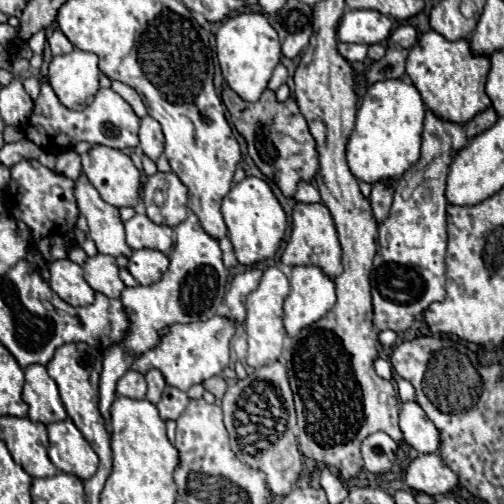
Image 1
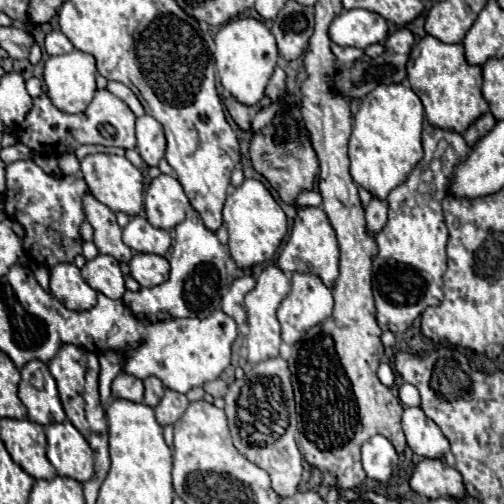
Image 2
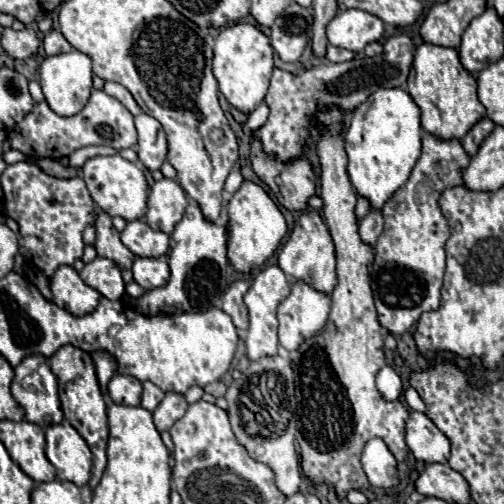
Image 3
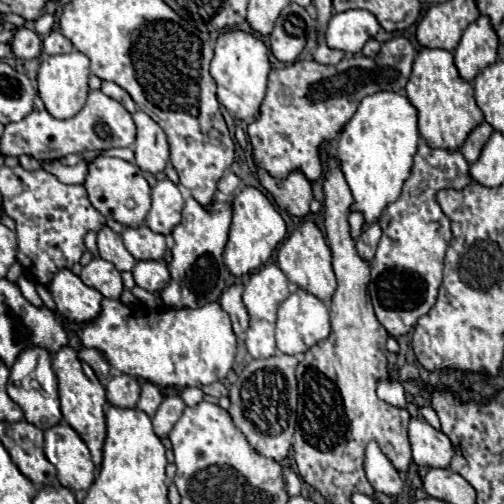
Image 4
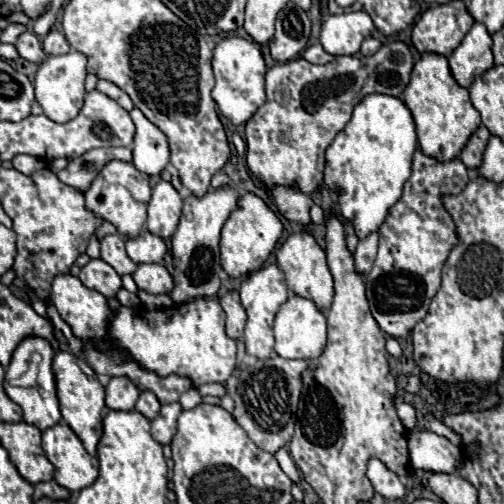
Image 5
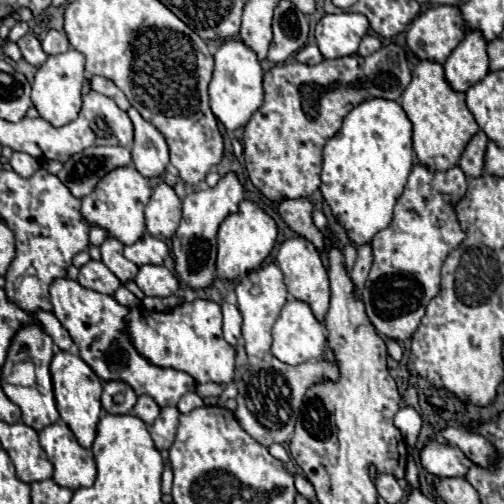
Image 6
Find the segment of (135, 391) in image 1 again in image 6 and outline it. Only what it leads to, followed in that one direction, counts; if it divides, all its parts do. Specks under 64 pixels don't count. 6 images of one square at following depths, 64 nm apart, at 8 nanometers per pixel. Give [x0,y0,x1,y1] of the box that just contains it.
[102,382,136,414]

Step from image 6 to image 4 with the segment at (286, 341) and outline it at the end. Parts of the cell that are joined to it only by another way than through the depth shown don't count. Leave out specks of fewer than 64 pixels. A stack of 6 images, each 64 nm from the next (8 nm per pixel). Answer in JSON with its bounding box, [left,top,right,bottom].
[276,290,330,356]

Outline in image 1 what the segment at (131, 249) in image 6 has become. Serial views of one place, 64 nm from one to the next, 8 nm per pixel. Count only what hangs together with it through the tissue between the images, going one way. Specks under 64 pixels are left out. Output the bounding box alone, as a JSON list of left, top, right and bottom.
[124,214,172,252]

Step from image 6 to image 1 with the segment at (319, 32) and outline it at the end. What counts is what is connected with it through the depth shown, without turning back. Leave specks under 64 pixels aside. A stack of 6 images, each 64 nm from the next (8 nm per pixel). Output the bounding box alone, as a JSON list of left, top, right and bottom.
[338,10,392,44]

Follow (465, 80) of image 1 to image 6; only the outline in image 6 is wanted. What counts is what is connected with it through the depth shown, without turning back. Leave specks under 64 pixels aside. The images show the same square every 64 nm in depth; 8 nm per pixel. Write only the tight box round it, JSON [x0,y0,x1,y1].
[400,60,478,172]

